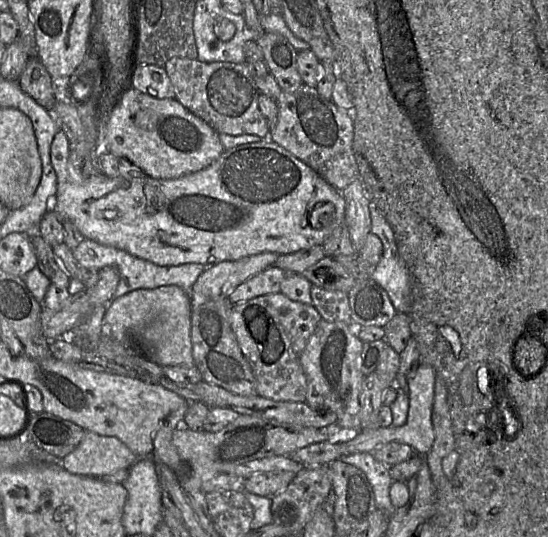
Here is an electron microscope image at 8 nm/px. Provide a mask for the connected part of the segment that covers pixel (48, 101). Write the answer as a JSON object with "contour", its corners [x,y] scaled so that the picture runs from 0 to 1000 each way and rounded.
{"contour":[[[57,104],[33,149],[42,171],[58,181],[73,197],[93,205],[102,186],[97,145],[69,108]]]}

